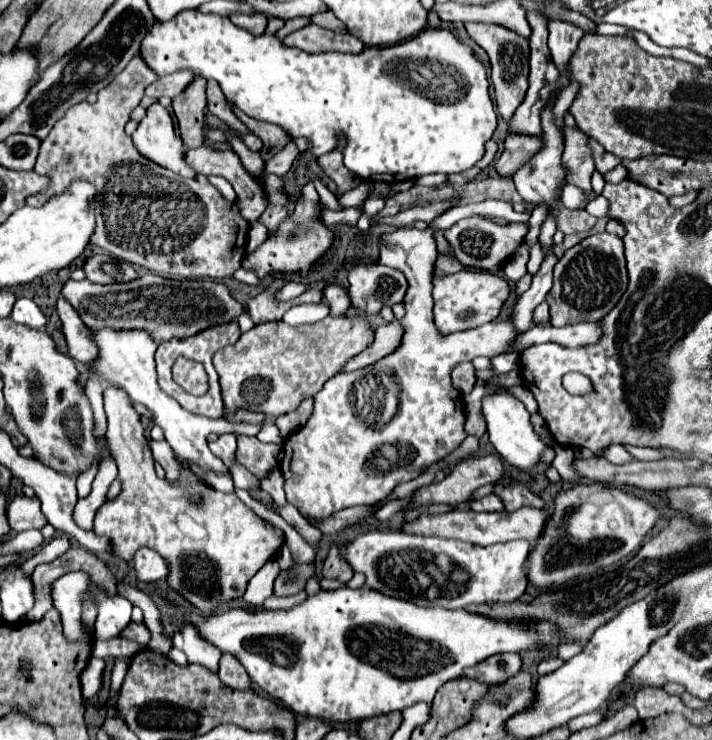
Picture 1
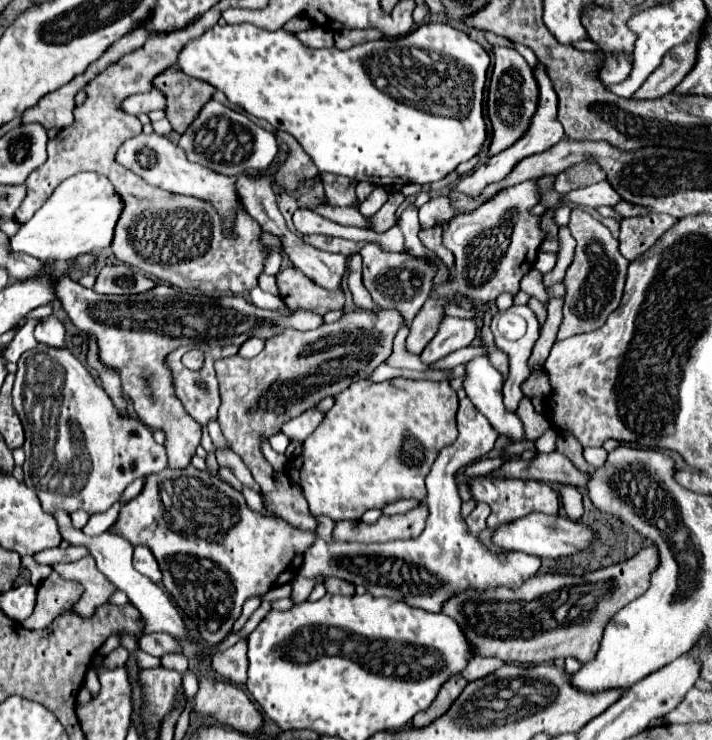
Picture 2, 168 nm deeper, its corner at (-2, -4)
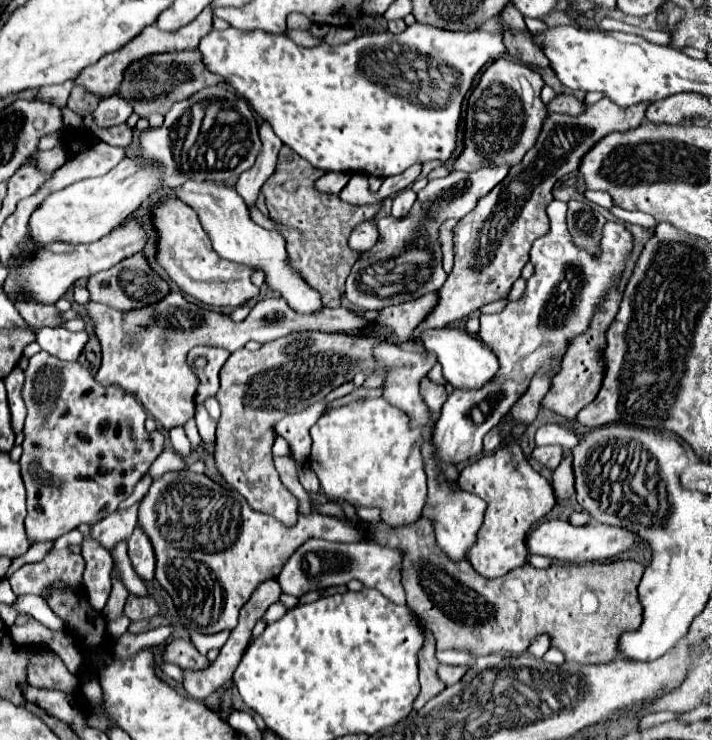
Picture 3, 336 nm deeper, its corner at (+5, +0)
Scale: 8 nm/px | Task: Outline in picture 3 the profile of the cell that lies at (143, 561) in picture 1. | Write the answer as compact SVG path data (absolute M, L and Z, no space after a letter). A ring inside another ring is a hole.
M135 528L135 532L127 540L127 548L129 548L129 558L131 558L135 572L143 580L153 580L153 576L155 576L155 552L153 552L151 540L147 538L147 534L141 528Z

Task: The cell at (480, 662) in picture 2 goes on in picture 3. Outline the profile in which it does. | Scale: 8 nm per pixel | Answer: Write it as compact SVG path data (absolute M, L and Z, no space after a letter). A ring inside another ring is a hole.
M439 666L437 676L445 686L453 686L465 672L467 672L467 666Z

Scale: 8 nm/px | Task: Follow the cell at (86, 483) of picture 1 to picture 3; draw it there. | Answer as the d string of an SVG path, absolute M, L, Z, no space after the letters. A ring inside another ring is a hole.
M47 542L33 545L23 556L19 556L19 558L15 558L15 560L11 562L11 566L9 566L9 570L7 570L7 574L5 574L3 578L9 580L9 576L11 576L15 570L19 570L23 564L41 561L45 554L52 548L53 543L54 542Z

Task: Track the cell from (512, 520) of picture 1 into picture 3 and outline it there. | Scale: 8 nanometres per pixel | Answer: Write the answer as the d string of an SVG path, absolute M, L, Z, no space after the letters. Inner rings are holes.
M547 520L541 522L531 530L529 536L529 550L531 554L539 556L549 556L555 560L567 560L571 564L589 564L589 562L599 562L613 558L621 552L633 550L633 546L641 544L641 538L625 528L617 526L605 526L605 524L587 524L587 526L573 526L569 522L561 520Z

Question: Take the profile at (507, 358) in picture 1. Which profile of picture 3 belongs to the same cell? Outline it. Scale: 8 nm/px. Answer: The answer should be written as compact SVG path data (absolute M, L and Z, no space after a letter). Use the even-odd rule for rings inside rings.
M429 328L421 332L423 346L437 356L443 366L443 376L457 388L479 388L479 384L487 384L491 376L495 376L495 368L499 368L495 354L485 348L475 336L467 334L463 328Z

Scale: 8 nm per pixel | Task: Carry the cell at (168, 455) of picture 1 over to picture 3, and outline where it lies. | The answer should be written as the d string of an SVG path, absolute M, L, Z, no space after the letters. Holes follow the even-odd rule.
M43 352L33 356L25 372L23 400L27 404L27 420L19 464L27 488L25 532L31 544L53 542L81 524L93 526L115 512L119 504L133 494L139 476L143 476L143 472L147 472L153 460L163 452L165 438L159 430L145 430L147 414L137 398L123 392L119 386L99 386L89 370L79 362L61 362Z

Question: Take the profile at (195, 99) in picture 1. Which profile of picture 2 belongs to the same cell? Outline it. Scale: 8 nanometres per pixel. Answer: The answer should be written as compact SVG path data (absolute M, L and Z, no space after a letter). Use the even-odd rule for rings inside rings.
M174 66L162 72L162 76L158 76L154 86L166 92L168 100L166 118L170 120L174 132L178 134L184 134L190 128L190 124L196 120L196 116L216 90L212 84L194 80L184 72L178 72L178 68Z

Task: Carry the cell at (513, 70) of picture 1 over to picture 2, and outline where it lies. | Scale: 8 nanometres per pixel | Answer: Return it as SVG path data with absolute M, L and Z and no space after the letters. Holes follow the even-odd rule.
M492 44L492 54L494 54L494 72L488 92L488 116L492 122L494 136L490 144L490 154L498 154L502 152L502 148L514 144L514 140L518 140L522 132L526 132L526 124L530 122L530 116L534 114L538 102L538 84L534 80L532 68L514 48Z

